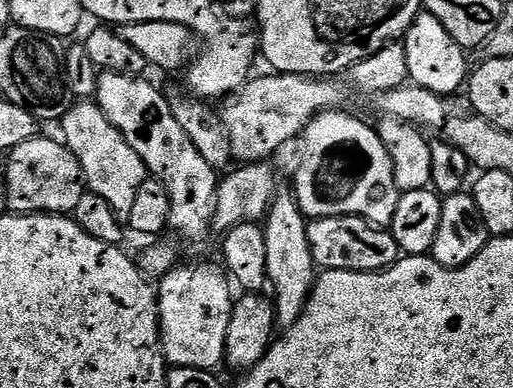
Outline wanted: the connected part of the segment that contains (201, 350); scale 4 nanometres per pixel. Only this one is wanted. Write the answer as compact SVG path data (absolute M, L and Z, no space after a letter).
M189 264L172 268L167 275L162 276L159 281L159 287L156 289L155 295L157 298L157 319L161 321L161 354L165 357L166 365L175 368L203 368L206 370L216 369L216 364L219 365L225 358L225 343L227 342L227 322L231 322L231 314L233 313L233 306L235 303L235 295L231 289L231 280L228 275L220 267L217 268L204 268L201 264Z

